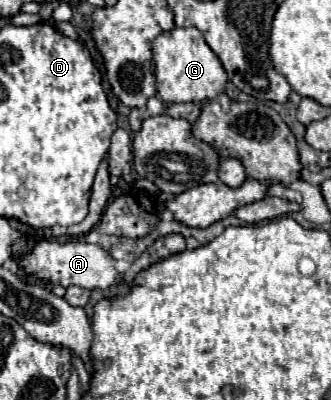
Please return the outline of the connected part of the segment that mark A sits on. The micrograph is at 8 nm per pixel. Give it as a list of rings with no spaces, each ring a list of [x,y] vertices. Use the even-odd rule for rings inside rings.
[[[40,241],[32,253],[26,253],[22,257],[20,267],[30,275],[36,275],[52,283],[60,283],[64,287],[78,285],[84,289],[108,289],[118,281],[118,271],[114,267],[112,255],[100,245],[90,245],[84,241],[68,241],[64,245],[56,241]]]

